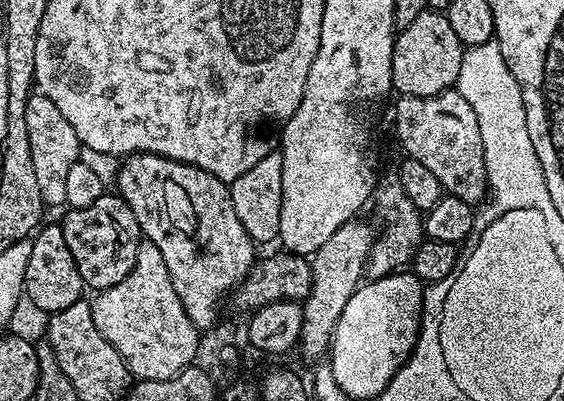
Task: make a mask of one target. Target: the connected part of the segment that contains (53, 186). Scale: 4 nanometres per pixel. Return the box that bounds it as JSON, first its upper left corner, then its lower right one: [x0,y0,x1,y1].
[25,92,80,206]

